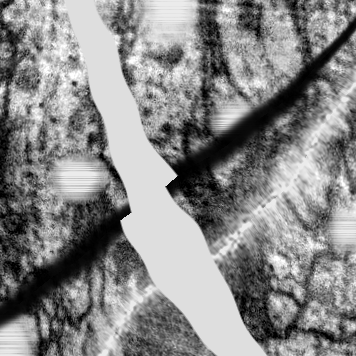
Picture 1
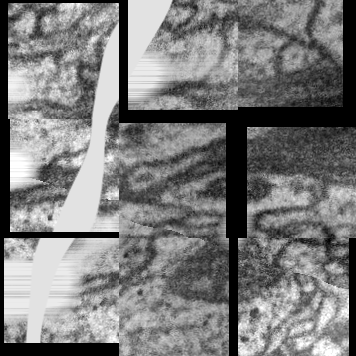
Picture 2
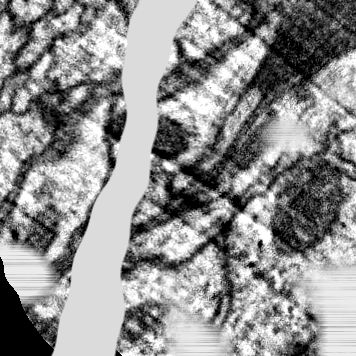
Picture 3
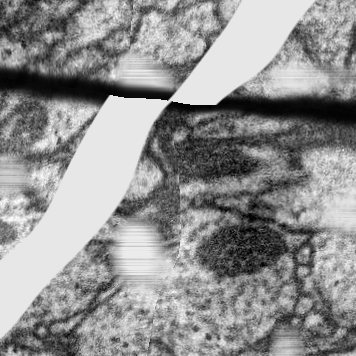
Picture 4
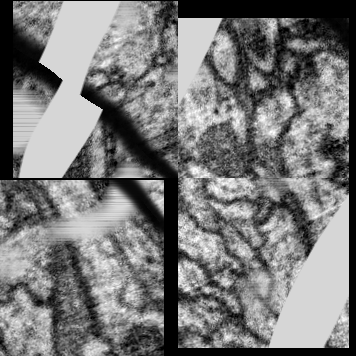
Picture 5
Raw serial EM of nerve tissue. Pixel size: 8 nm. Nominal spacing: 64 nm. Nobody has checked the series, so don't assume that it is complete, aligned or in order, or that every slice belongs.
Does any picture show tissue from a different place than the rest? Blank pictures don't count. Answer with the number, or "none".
none

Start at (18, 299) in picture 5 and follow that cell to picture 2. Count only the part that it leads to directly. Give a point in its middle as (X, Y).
(188, 58)

